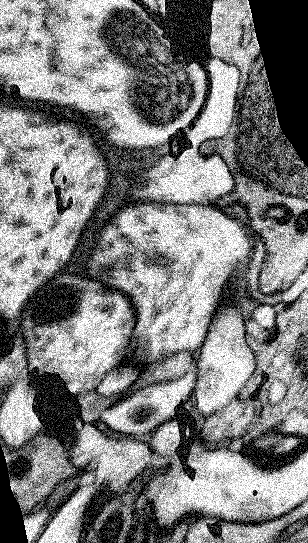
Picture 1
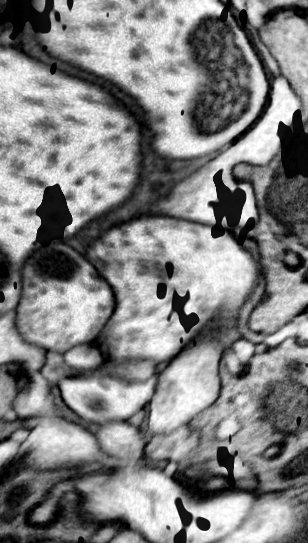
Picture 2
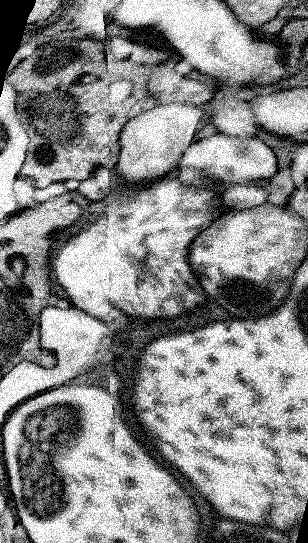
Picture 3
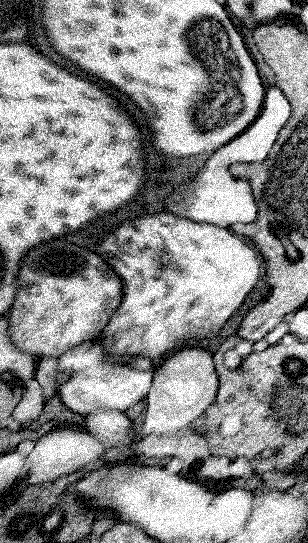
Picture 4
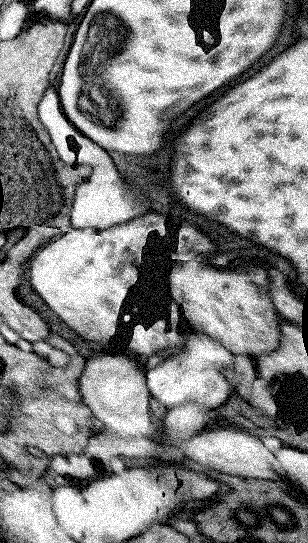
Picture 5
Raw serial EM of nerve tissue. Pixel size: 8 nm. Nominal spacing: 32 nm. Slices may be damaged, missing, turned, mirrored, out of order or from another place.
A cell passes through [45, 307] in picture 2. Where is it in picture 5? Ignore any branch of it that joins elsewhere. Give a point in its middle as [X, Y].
[217, 287]

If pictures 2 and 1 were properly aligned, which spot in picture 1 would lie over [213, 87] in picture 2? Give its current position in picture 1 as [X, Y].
[151, 81]

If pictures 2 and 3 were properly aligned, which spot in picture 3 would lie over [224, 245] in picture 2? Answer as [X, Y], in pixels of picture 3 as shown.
[84, 294]

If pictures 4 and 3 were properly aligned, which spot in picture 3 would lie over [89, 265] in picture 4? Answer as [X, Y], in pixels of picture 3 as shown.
[214, 283]

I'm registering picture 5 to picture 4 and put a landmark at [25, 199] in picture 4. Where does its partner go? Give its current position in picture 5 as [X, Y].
[295, 206]

